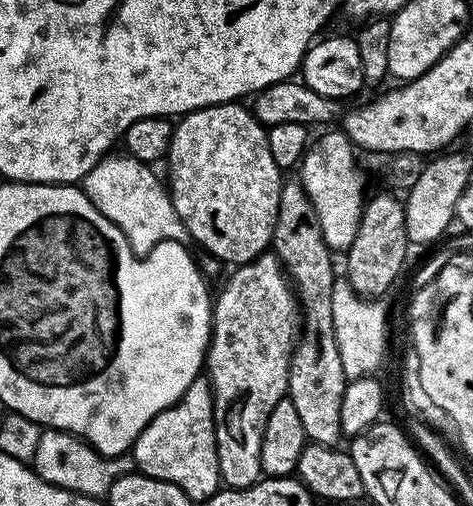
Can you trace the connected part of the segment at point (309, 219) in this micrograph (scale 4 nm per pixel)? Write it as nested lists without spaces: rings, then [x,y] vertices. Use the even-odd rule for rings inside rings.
[[[287,179],[280,190],[272,252],[282,264],[300,305],[300,331],[290,359],[286,387],[288,398],[292,406],[296,406],[307,441],[334,446],[343,439],[340,402],[344,402],[348,383],[344,365],[340,363],[336,330],[332,326],[332,286],[336,273],[330,257],[332,250],[324,242],[320,218],[316,218],[316,206],[312,206],[301,179]]]

